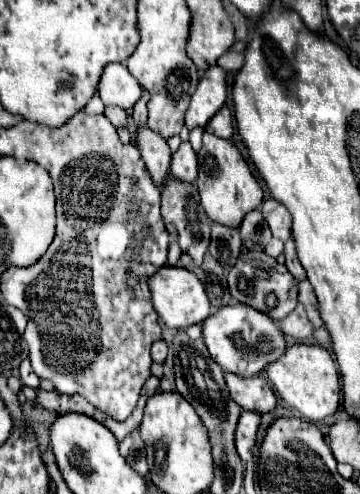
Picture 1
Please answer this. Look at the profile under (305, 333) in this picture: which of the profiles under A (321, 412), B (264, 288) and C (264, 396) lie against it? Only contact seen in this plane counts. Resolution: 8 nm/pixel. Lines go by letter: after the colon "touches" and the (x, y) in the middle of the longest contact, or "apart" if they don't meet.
A: touches (300, 342)
B: touches (288, 314)
C: apart

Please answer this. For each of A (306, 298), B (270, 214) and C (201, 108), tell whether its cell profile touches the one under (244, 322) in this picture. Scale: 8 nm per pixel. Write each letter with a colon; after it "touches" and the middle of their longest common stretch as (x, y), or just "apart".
A: apart
B: apart
C: apart

